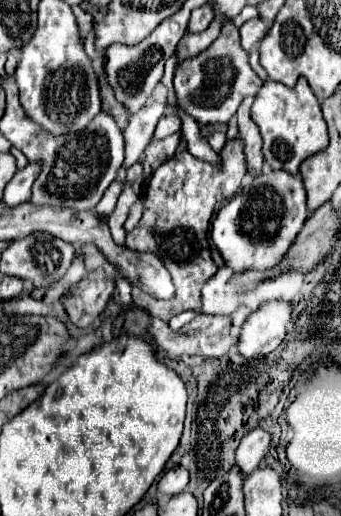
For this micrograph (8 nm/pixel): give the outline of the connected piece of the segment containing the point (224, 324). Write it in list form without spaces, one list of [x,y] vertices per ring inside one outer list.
[[[196,315],[190,323],[186,323],[182,329],[172,331],[166,321],[162,319],[150,319],[148,323],[148,335],[154,339],[156,349],[164,353],[166,359],[178,359],[182,355],[204,355],[204,357],[222,357],[230,345],[234,343],[234,337],[230,333],[232,319],[228,315]]]

